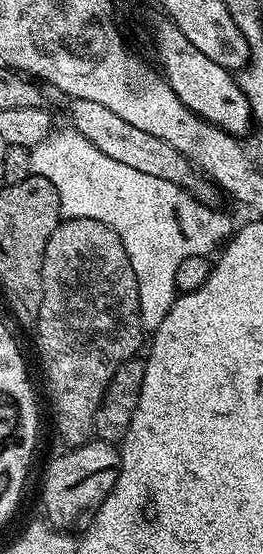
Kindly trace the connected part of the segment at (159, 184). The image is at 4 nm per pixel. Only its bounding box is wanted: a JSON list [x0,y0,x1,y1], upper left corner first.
[30,127,232,331]

